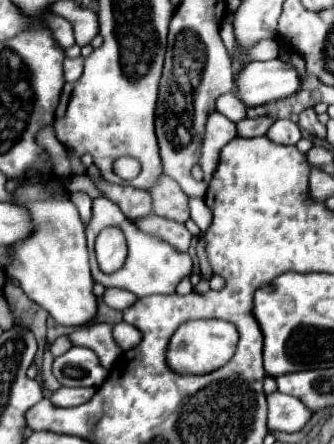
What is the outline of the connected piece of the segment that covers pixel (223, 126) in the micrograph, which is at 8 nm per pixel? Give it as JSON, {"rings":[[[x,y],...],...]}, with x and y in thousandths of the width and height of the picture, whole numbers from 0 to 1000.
{"rings":[[[641,250],[629,264],[623,264],[623,277],[617,277],[617,304],[611,304],[611,318],[605,318],[605,358],[599,358],[599,376],[611,385],[611,412],[629,412],[641,385],[647,385],[647,372],[653,372],[653,349],[659,349],[659,336],[695,318],[701,309],[713,309],[713,295],[707,295],[707,277],[677,268],[665,255]]]}

